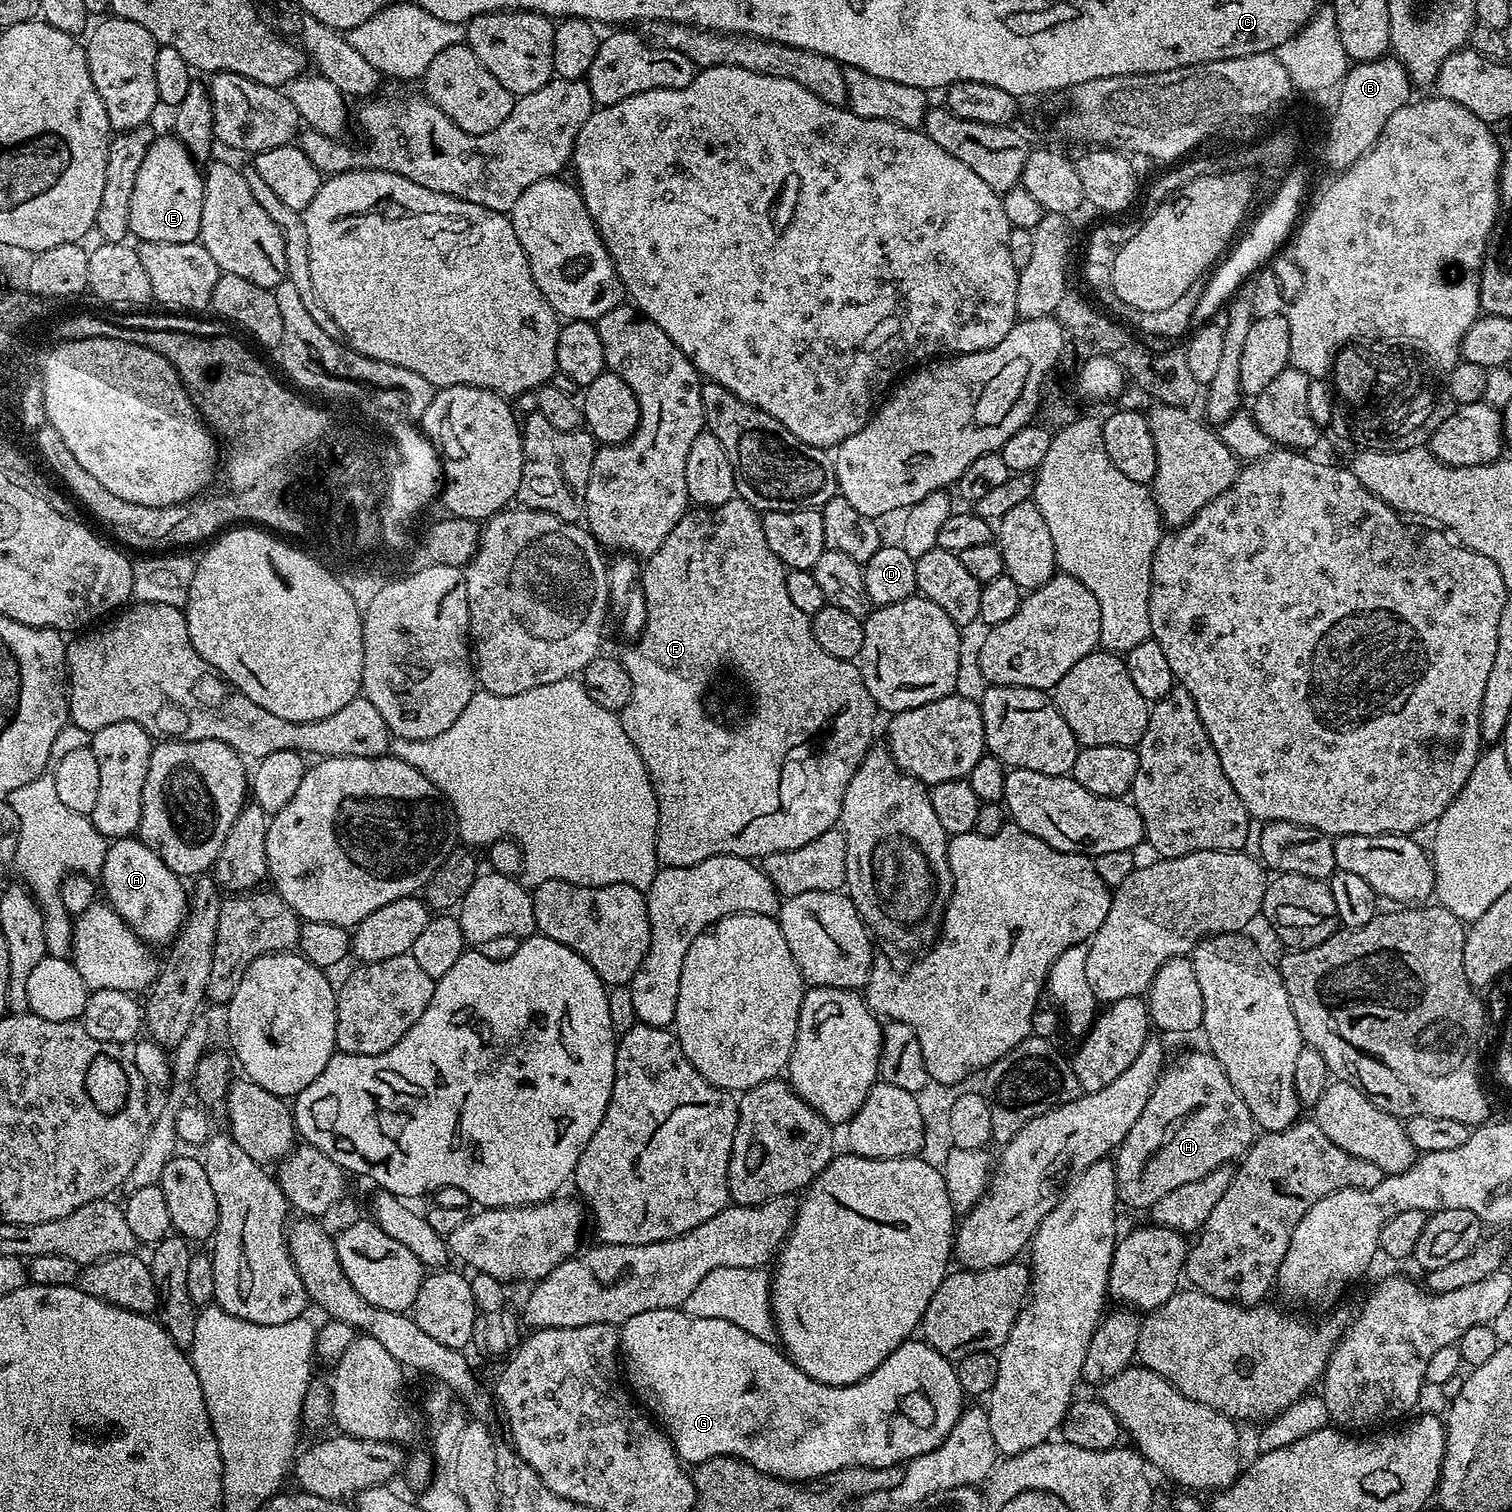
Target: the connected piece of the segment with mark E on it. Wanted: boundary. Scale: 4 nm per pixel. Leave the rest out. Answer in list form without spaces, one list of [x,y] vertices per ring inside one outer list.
[[[157,135],[142,158],[138,178],[134,178],[134,194],[130,194],[128,231],[137,241],[190,242],[200,235],[204,177],[197,161],[175,135]]]

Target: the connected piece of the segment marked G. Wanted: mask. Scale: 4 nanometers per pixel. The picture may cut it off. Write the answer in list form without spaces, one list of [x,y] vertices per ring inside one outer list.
[[[680,1308],[646,1310],[646,1314],[634,1314],[634,1318],[622,1325],[619,1333],[622,1368],[635,1399],[642,1404],[644,1400],[643,1407],[662,1425],[663,1431],[676,1448],[676,1455],[681,1461],[692,1466],[715,1456],[737,1456],[770,1476],[793,1482],[812,1482],[817,1478],[828,1478],[833,1472],[843,1468],[895,1468],[938,1447],[948,1437],[950,1430],[954,1430],[954,1422],[958,1422],[960,1413],[966,1407],[966,1397],[960,1390],[955,1363],[938,1354],[938,1350],[934,1350],[920,1338],[905,1340],[898,1346],[898,1350],[894,1350],[894,1354],[890,1354],[890,1358],[886,1358],[886,1362],[882,1362],[882,1366],[875,1368],[864,1380],[834,1388],[830,1384],[811,1380],[775,1343],[762,1342],[762,1338],[746,1334],[742,1326],[734,1326],[734,1322],[726,1322],[722,1318],[694,1318]]]

